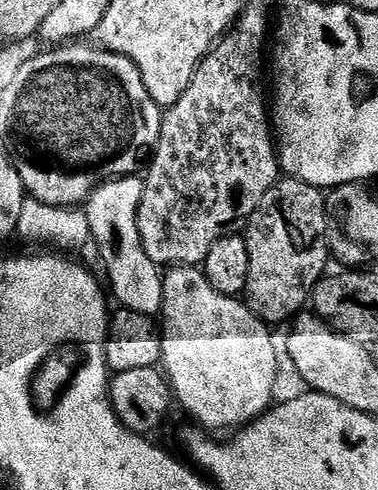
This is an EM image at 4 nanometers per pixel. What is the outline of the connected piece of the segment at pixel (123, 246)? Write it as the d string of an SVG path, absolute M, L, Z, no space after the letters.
M139 176L114 177L100 182L89 194L86 202L88 209L88 229L92 232L92 241L104 260L104 269L108 272L108 281L112 284L112 293L116 297L156 297L163 298L164 278L161 270L144 253L140 243L140 232L138 231L138 207L142 203L144 194L144 182Z

